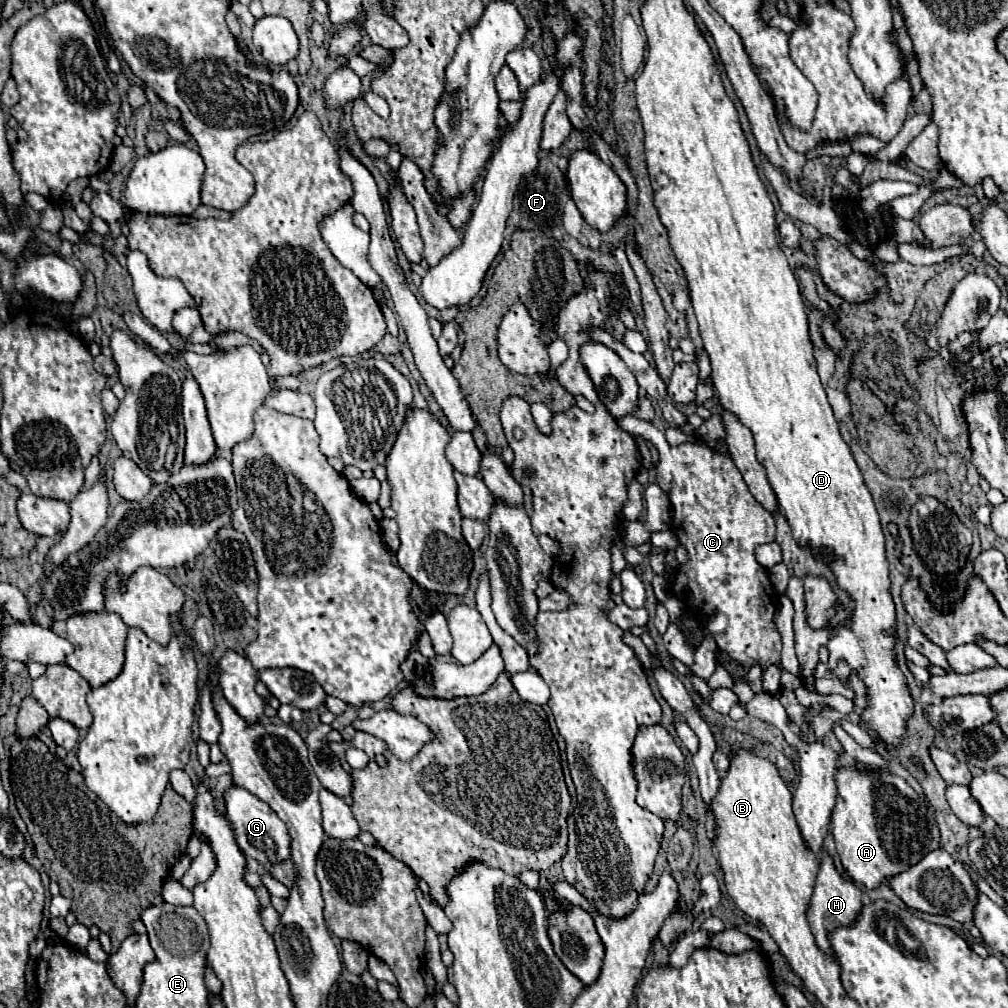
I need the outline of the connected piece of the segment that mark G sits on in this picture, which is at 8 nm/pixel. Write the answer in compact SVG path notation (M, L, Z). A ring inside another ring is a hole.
M236 785L230 791L226 791L226 815L228 815L230 823L234 825L236 841L240 845L240 849L248 857L256 859L264 867L288 861L292 857L290 855L292 839L290 839L286 823L262 799L258 799L250 791L246 791L242 787L236 787Z

